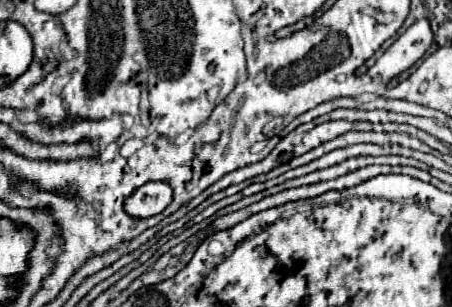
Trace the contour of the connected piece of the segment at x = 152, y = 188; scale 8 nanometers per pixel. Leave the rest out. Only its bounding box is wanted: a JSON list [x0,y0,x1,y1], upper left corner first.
[125,181,173,217]

